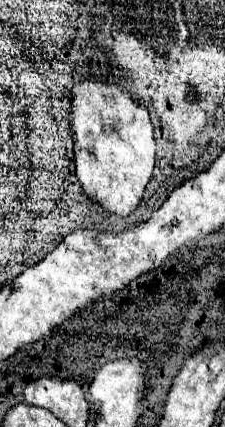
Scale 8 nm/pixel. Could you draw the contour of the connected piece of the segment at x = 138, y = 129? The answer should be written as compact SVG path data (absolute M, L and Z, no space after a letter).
M79 81L73 87L71 123L75 139L75 175L87 197L105 211L127 217L139 205L153 177L155 139L149 113L119 85Z

